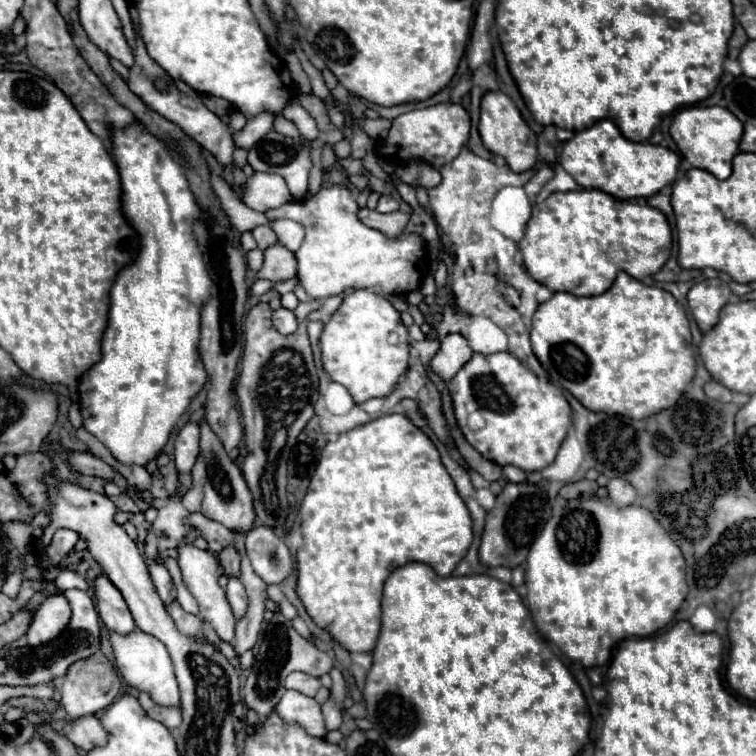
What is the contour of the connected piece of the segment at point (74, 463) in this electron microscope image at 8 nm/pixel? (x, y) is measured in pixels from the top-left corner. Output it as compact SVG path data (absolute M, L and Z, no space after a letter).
M73 451L73 453L69 453L69 463L71 463L71 467L73 467L77 473L81 473L81 475L113 477L117 485L123 485L123 487L127 487L127 491L131 491L129 485L125 483L125 479L123 479L119 473L115 473L105 461L101 461L99 457L95 457L95 455L91 455L91 453Z

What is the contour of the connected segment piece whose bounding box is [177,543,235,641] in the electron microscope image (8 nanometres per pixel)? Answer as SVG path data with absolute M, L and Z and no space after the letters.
M193 543L181 545L177 549L177 563L181 569L181 577L183 583L187 585L187 589L191 591L191 595L197 599L199 603L199 617L205 619L207 623L211 623L211 627L215 629L215 633L223 639L223 641L233 641L235 637L235 617L233 611L229 607L229 601L225 597L225 589L219 587L219 561L213 557L213 553L207 553L199 547L195 547Z

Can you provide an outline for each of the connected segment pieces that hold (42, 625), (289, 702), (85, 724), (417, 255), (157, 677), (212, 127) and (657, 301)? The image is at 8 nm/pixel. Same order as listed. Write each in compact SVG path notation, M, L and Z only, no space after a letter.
M61 593L45 597L43 603L35 607L33 623L29 627L29 633L25 635L27 643L31 647L37 647L57 639L69 625L69 621L71 621L71 607L67 599Z
M287 691L281 701L277 703L275 711L281 715L287 723L299 723L309 735L313 737L325 737L327 727L321 713L321 705L299 691Z
M83 717L79 721L67 721L65 735L75 747L81 747L85 751L107 745L107 731L97 717Z
M337 183L323 187L317 197L309 201L289 201L277 209L267 209L267 219L287 217L305 227L305 241L295 253L297 277L303 289L315 297L325 299L347 289L371 289L383 295L407 295L419 289L425 271L425 239L417 233L389 239L381 231L369 229L359 219L359 205L347 185Z
M135 629L129 635L113 633L111 645L113 645L117 669L123 675L127 685L131 685L133 689L137 689L141 693L149 693L151 699L157 705L163 705L163 707L179 707L181 705L179 687L177 687L177 679L175 679L175 673L173 673L171 657L169 657L169 653L167 653L167 649L161 641L157 641L155 637L149 637L147 633L141 633L139 629Z
M137 37L137 53L135 53L135 65L131 67L131 75L129 75L129 89L139 95L153 111L157 111L159 115L163 115L165 119L177 123L191 139L195 139L199 145L203 145L207 151L211 151L217 161L221 165L231 165L233 161L233 149L235 149L235 141L233 141L233 131L229 129L229 125L225 121L221 121L213 111L209 111L199 97L195 95L187 95L187 93L181 93L177 87L171 85L169 91L159 91L155 89L153 81L143 73L143 41Z
M619 273L611 289L595 297L553 293L549 301L539 305L532 320L533 353L549 373L549 379L561 383L561 387L577 397L587 409L647 419L673 407L695 377L691 329L683 305L679 305L669 291L643 285L627 273Z

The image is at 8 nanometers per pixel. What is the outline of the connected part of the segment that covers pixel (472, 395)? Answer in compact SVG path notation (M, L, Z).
M473 353L471 361L465 363L459 369L459 373L449 381L449 391L453 397L457 423L469 445L475 447L485 459L501 467L515 465L527 473L545 469L555 461L555 455L573 423L571 405L565 399L563 391L549 381L539 381L537 375L511 353L493 353L493 355Z

